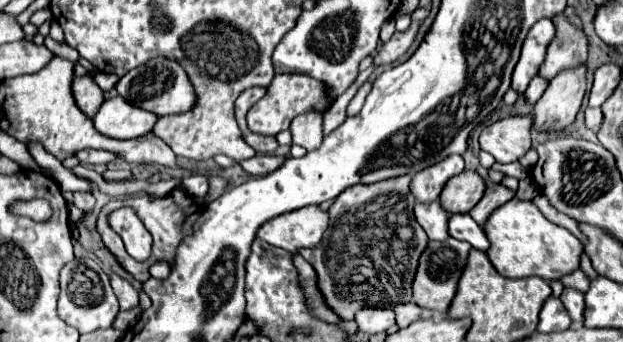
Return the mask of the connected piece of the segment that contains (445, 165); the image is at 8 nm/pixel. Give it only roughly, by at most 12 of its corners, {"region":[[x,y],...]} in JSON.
{"region":[[450,155],[414,175],[410,191],[418,201],[436,201],[444,183],[464,171]]}

